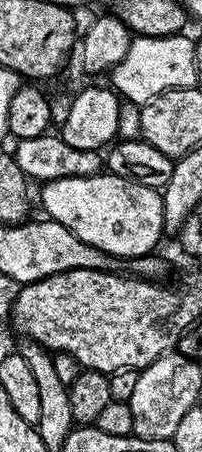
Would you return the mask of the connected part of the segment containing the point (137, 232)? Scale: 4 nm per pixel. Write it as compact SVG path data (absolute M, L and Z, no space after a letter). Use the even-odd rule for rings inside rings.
M110 173L87 177L63 177L44 184L41 207L46 216L71 229L75 237L87 241L122 259L148 255L163 239L163 201L161 191L147 185L135 185Z

